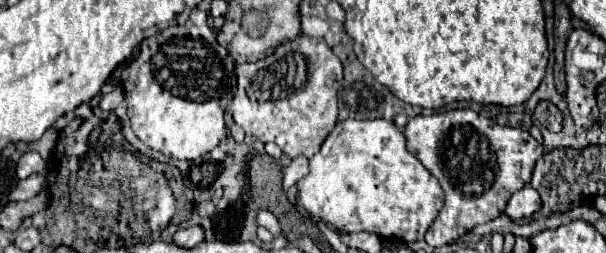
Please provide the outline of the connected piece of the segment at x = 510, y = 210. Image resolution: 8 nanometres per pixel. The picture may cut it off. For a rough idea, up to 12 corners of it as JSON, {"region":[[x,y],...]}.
{"region":[[525,185],[507,201],[511,221],[541,209],[539,193]]}

